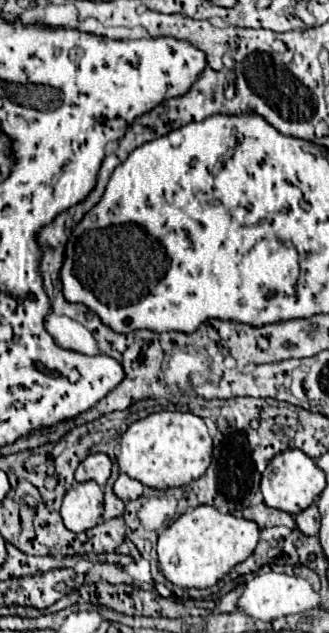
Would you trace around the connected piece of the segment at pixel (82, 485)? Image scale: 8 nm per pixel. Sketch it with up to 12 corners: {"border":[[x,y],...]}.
{"border":[[78,482],[64,496],[60,514],[72,532],[98,524],[104,492]]}

